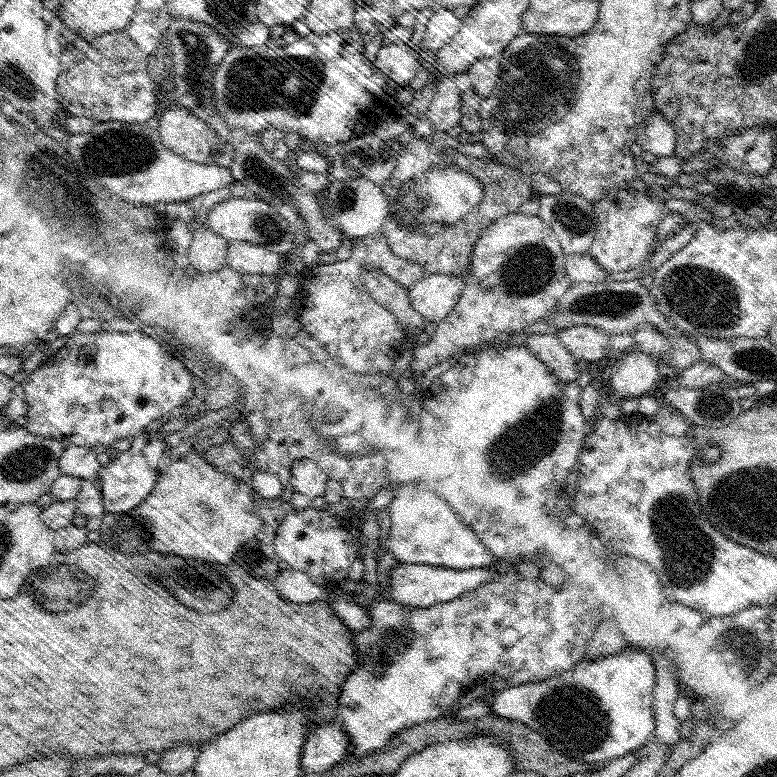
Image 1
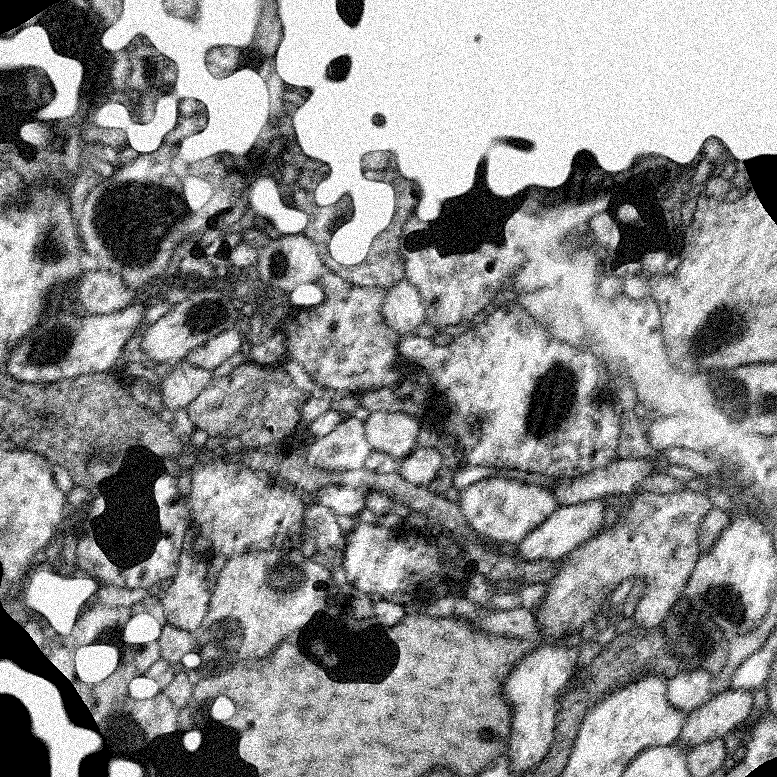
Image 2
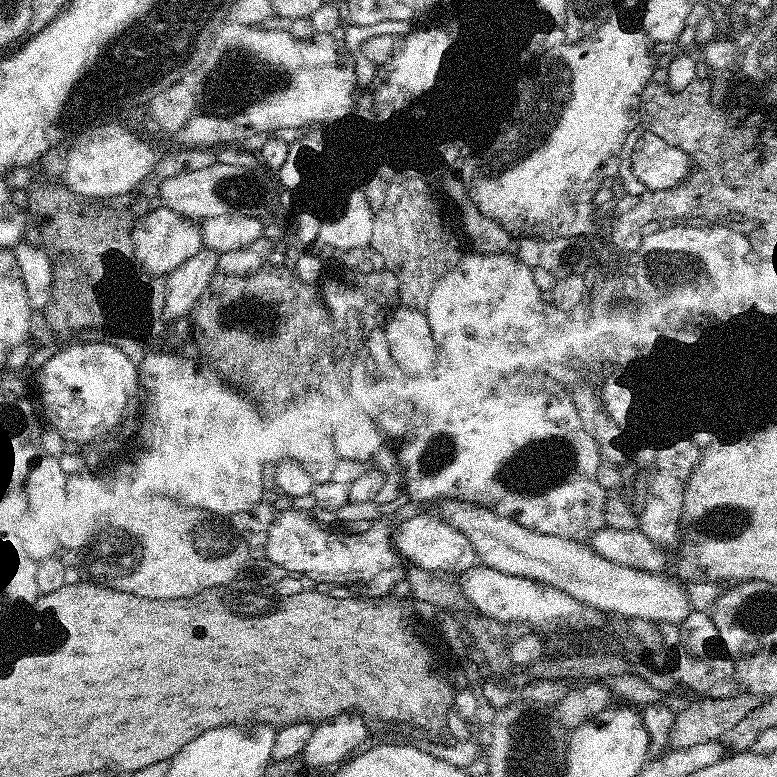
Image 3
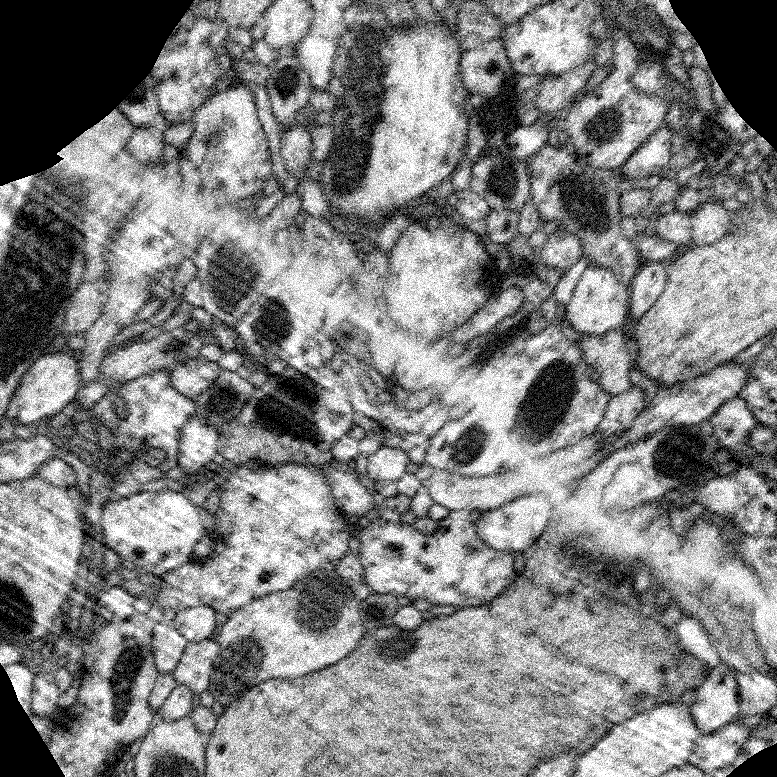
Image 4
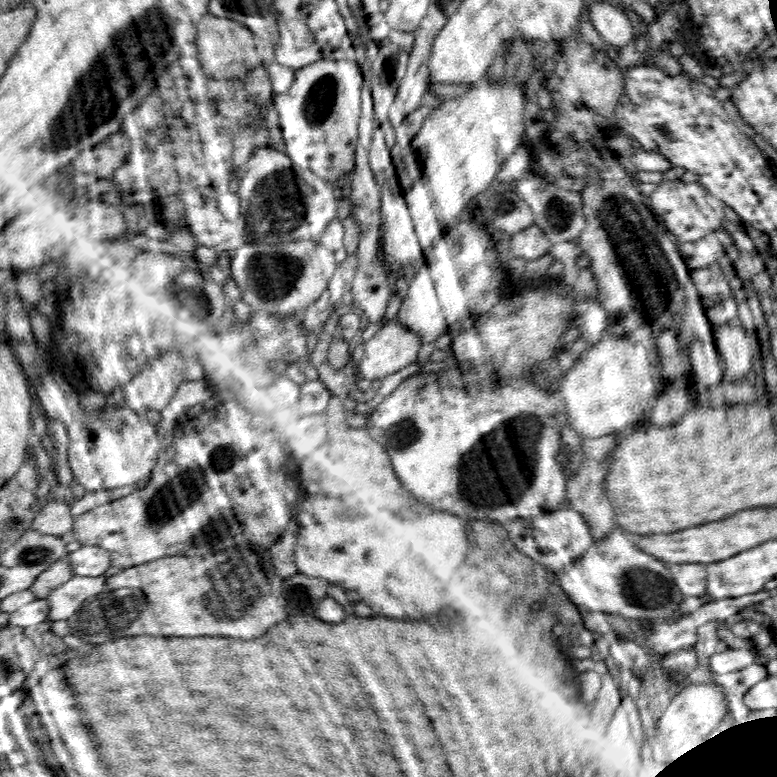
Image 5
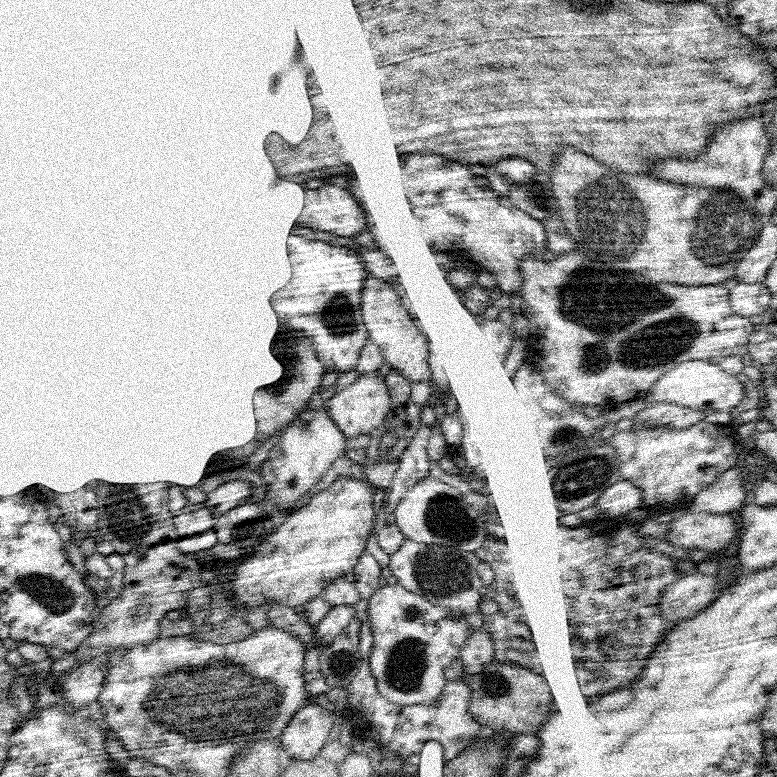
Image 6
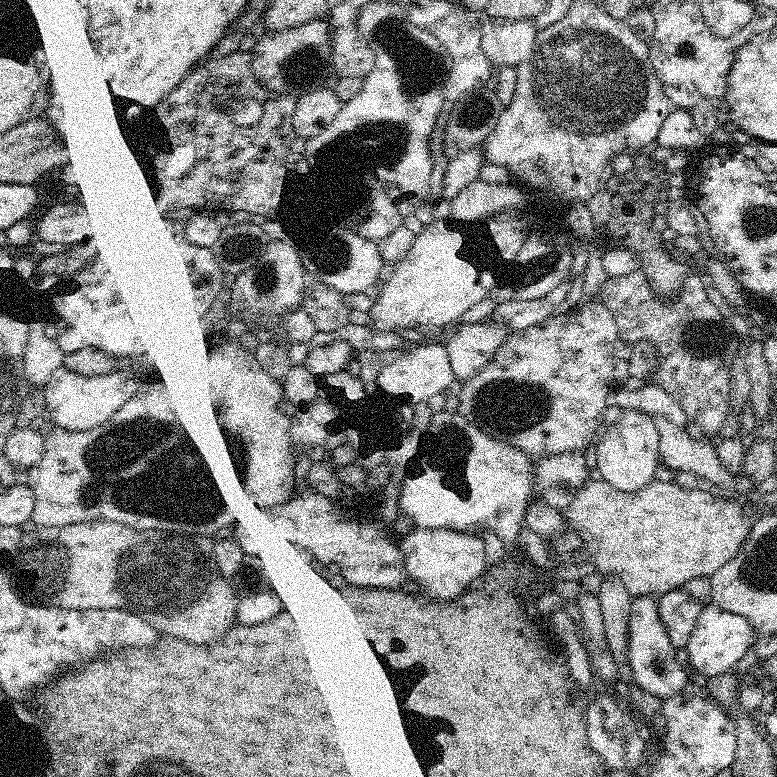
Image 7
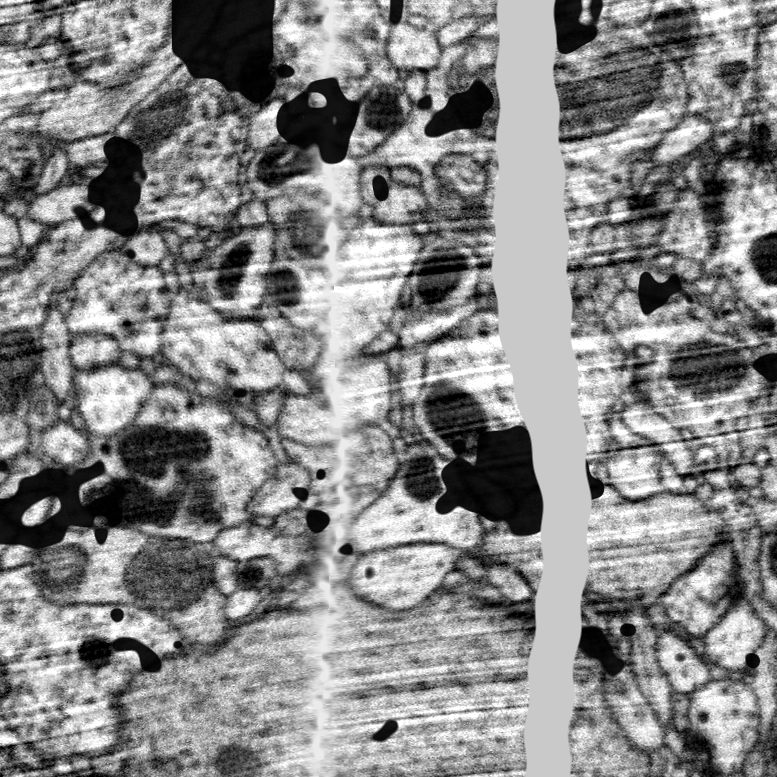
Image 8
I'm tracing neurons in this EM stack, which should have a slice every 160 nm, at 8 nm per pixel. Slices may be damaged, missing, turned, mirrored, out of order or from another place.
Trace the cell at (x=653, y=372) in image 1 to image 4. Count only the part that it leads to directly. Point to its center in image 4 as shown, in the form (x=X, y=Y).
(x=596, y=304)

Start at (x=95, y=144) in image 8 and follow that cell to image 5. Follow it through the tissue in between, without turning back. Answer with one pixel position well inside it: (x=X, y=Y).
(x=103, y=160)

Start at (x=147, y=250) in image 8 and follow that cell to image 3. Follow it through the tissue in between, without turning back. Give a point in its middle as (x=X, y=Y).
(x=228, y=232)

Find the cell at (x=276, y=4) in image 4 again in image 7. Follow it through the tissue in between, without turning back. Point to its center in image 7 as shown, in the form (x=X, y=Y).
(x=514, y=42)

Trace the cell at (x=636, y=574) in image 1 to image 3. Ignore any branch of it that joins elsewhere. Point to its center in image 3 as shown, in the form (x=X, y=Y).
(x=631, y=549)

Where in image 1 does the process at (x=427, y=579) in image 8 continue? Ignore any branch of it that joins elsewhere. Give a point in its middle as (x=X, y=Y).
(x=423, y=531)

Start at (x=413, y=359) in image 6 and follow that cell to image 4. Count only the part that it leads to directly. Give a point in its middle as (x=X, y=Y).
(x=470, y=493)

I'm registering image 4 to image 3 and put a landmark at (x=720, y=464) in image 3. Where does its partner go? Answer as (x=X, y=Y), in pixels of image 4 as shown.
(x=679, y=278)

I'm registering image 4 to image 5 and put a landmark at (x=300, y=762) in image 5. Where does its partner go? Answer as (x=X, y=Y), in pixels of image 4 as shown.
(x=425, y=773)

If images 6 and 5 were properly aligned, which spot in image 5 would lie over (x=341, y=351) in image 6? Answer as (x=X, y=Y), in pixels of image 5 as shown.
(x=400, y=411)

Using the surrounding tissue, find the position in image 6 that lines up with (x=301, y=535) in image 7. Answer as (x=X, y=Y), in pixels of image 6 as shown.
(x=517, y=221)

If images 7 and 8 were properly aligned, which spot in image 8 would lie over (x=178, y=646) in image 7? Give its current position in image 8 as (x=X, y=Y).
(x=178, y=635)

